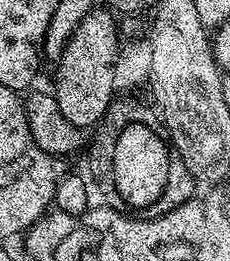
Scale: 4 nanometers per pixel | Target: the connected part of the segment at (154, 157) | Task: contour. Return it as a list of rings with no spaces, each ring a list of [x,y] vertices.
[[[132,123],[116,137],[112,153],[112,184],[118,190],[119,197],[127,203],[127,208],[148,209],[166,191],[166,182],[171,173],[172,151],[167,140],[163,136],[162,140],[154,129],[148,123]]]

